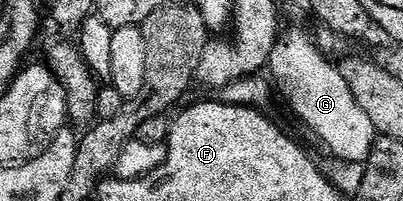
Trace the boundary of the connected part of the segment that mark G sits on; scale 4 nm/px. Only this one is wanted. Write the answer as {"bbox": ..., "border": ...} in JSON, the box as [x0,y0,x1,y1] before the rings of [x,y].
{"bbox":[266,27,378,161],"border":[[[285,27],[276,38],[276,45],[270,54],[266,68],[267,71],[272,71],[271,79],[274,81],[279,95],[280,92],[284,95],[285,102],[296,111],[297,118],[333,152],[331,155],[335,159],[367,161],[369,153],[372,152],[372,146],[378,139],[374,122],[370,122],[370,118],[366,118],[362,106],[358,106],[358,102],[350,94],[350,88],[346,86],[339,67],[321,52],[311,35],[307,36],[300,28]]]}

